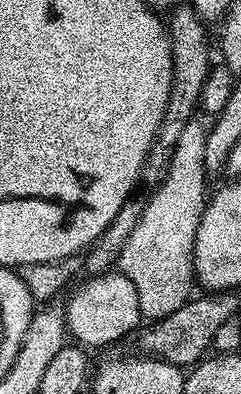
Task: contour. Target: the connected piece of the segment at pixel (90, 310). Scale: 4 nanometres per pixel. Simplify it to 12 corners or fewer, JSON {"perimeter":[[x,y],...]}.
{"perimeter":[[118,270],[89,276],[64,305],[65,327],[90,349],[132,337],[139,295]]}

